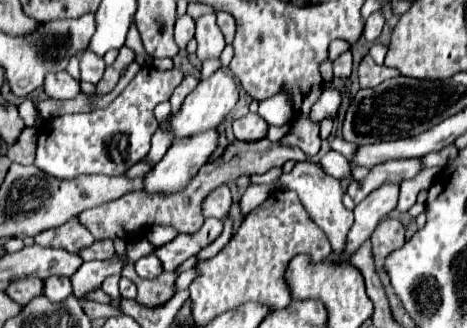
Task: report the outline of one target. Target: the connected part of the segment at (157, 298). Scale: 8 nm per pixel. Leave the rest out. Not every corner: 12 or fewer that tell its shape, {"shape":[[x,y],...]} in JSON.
{"shape":[[134,263],[121,275],[138,288],[136,302],[146,308],[166,304],[176,294],[178,272],[142,280]]}

